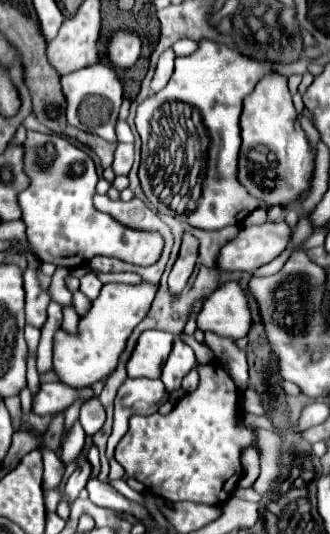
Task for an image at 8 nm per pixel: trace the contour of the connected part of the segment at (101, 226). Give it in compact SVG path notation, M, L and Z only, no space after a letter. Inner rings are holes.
M28 130L22 148L24 172L30 178L30 186L18 194L18 204L26 224L28 244L42 262L76 268L84 260L90 260L94 254L102 254L148 266L160 258L164 246L160 234L130 230L94 208L92 198L98 174L92 158L84 150L72 146L58 134L40 134L32 130Z

